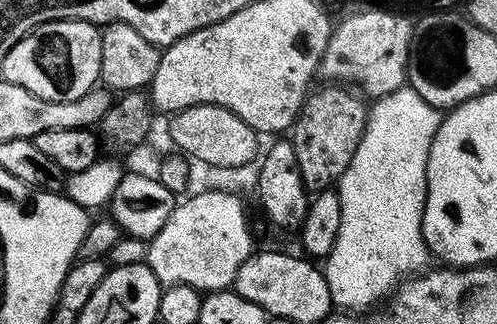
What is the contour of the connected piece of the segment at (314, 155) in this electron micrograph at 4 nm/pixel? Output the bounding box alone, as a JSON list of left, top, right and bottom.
[289,86,369,194]

